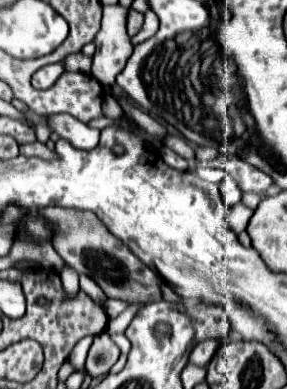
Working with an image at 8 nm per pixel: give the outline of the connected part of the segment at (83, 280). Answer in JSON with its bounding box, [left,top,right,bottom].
[80,276,106,306]

